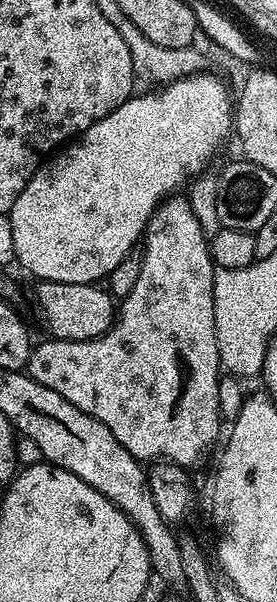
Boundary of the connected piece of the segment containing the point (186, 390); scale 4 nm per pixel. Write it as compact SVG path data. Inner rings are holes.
M171 197L165 199L163 203L152 213L150 224L147 225L144 232L144 246L141 248L142 264L140 265L140 277L136 281L136 285L132 289L130 296L121 300L120 306L116 311L116 318L113 327L109 327L100 337L95 339L85 339L84 341L71 341L70 339L55 339L46 337L43 343L35 342L30 348L30 360L27 361L24 371L31 379L36 380L40 385L44 385L48 389L52 389L56 393L60 393L60 397L64 397L64 401L72 401L72 405L76 405L76 409L80 409L84 413L88 413L88 417L96 417L96 421L100 421L104 425L108 425L108 430L112 433L112 437L116 437L116 441L120 441L120 445L124 445L124 449L128 449L128 453L132 453L132 457L139 461L165 461L167 463L175 463L187 469L194 469L194 466L209 453L214 447L214 442L218 439L218 430L224 426L224 420L220 413L220 393L218 392L218 381L220 378L220 364L218 362L218 346L216 345L216 313L214 312L214 259L210 255L210 244L208 242L207 232L202 232L202 223L198 220L198 215L194 212L194 207L186 199L178 199L182 197Z

